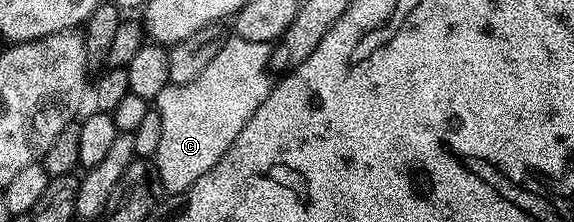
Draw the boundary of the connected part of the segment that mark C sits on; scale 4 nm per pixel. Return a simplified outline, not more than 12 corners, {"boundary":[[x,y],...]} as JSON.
{"boundary":[[228,38],[193,84],[153,99],[159,185],[225,156],[264,91],[272,43]]}

